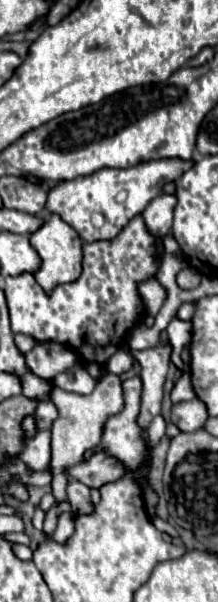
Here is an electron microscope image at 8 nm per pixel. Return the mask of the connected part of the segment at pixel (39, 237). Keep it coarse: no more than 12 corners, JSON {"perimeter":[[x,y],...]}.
{"perimeter":[[58,213],[30,235],[50,293],[78,279],[82,239]]}

